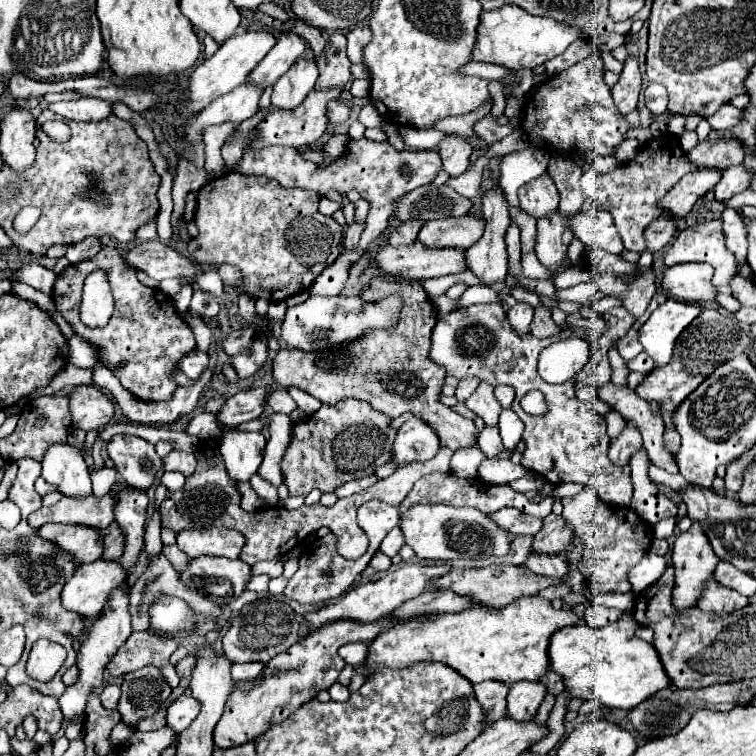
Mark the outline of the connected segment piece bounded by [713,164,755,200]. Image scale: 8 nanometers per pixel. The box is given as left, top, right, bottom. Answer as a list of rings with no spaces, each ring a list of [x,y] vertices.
[[[743,164],[731,168],[729,172],[723,174],[721,182],[713,188],[715,200],[725,200],[725,198],[731,198],[733,194],[739,194],[739,192],[747,190],[751,186],[753,176],[755,176],[753,170],[747,170]]]

